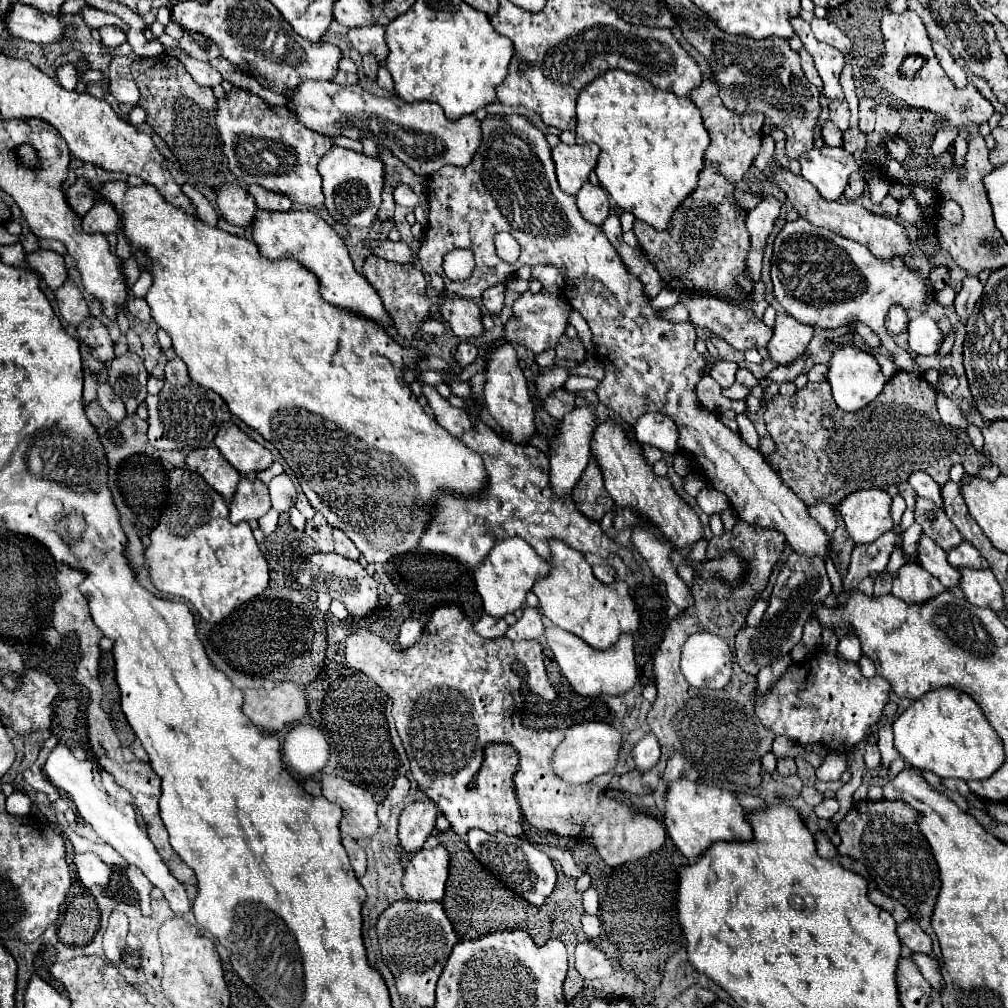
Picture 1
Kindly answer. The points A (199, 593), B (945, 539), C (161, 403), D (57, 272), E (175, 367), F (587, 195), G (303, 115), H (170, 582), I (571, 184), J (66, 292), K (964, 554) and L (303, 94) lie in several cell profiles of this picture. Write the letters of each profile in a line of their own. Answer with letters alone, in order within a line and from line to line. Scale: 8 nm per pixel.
A H
B
C E
D
F
G L
I
J
K

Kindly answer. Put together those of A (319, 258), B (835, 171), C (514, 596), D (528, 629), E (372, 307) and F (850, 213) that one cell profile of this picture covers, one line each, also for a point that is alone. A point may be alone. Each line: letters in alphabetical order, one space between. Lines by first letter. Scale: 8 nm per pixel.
A E
B
C
D
F

